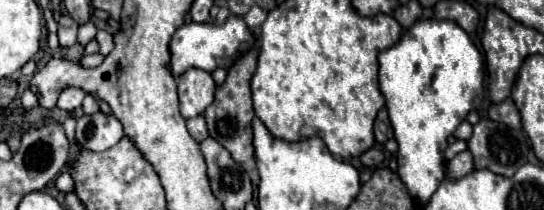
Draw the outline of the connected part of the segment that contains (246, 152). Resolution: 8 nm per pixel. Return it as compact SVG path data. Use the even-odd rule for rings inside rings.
M250 48L248 52L244 52L242 56L238 56L238 60L228 70L228 76L226 76L224 84L216 86L214 102L204 112L210 136L216 142L220 142L232 154L232 158L246 170L246 174L250 176L250 180L252 180L254 186L258 184L258 170L256 170L256 162L254 162L252 126L250 126L250 122L254 118L252 94L250 94L250 78L252 78L252 74L256 70L256 58L258 58L258 48Z

